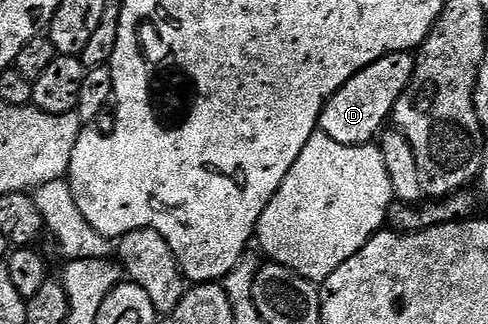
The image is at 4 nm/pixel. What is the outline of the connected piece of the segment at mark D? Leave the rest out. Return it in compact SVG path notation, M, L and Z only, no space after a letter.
M396 51L379 57L379 61L355 73L347 85L340 87L330 99L325 100L319 130L331 137L331 141L339 141L343 145L372 144L390 122L395 101L399 101L407 89L414 69L415 58L410 52Z

